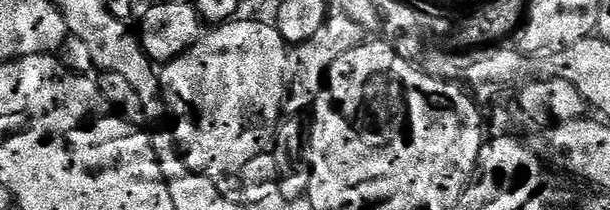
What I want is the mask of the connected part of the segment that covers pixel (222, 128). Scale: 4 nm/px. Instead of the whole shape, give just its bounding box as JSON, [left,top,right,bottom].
[159,18,287,178]

